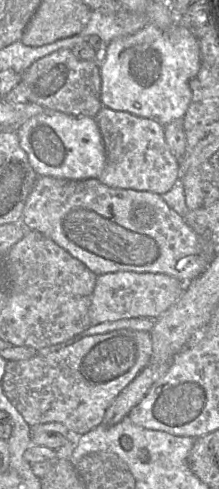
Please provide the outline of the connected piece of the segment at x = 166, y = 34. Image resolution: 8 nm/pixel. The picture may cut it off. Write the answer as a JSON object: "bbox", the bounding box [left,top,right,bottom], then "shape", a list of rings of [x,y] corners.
{"bbox":[99,21,201,126],"shape":[[[181,21],[168,28],[149,22],[137,32],[113,39],[99,66],[101,103],[115,111],[125,111],[152,119],[163,126],[182,120],[192,99],[190,80],[201,67],[198,38]]]}

